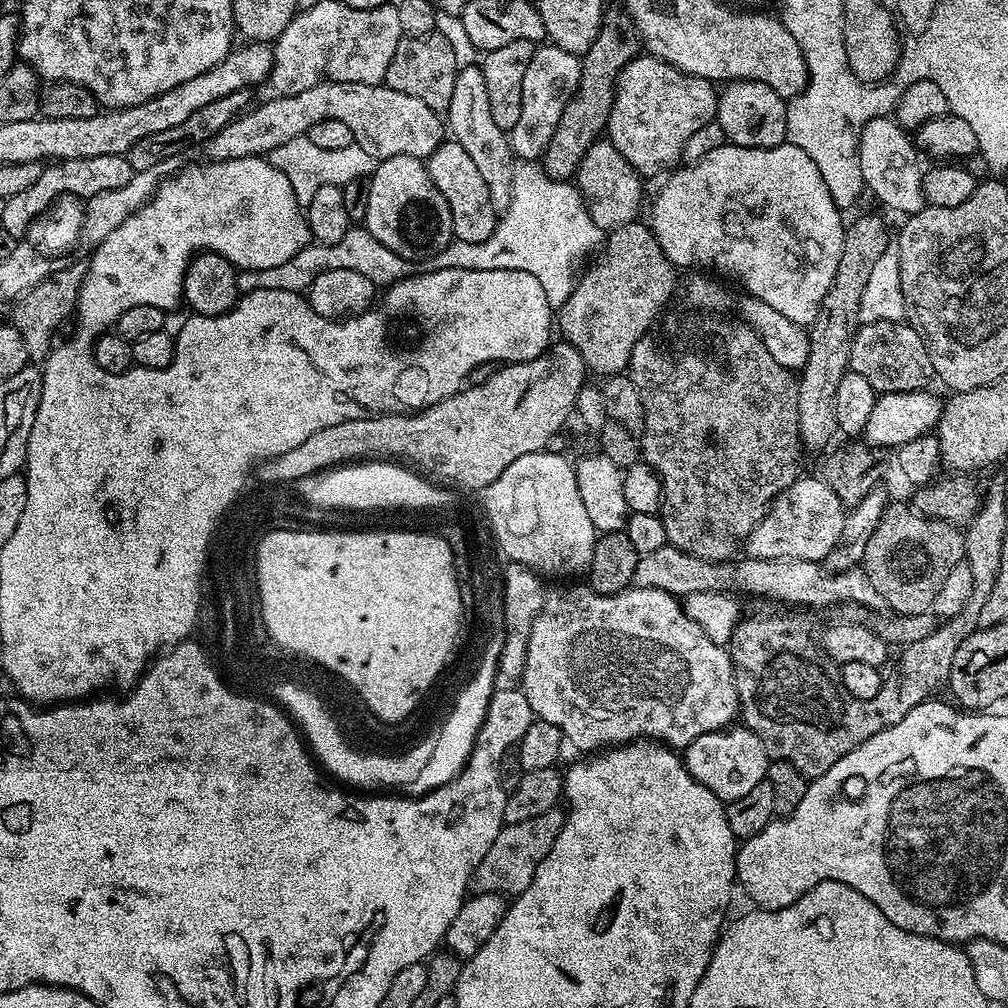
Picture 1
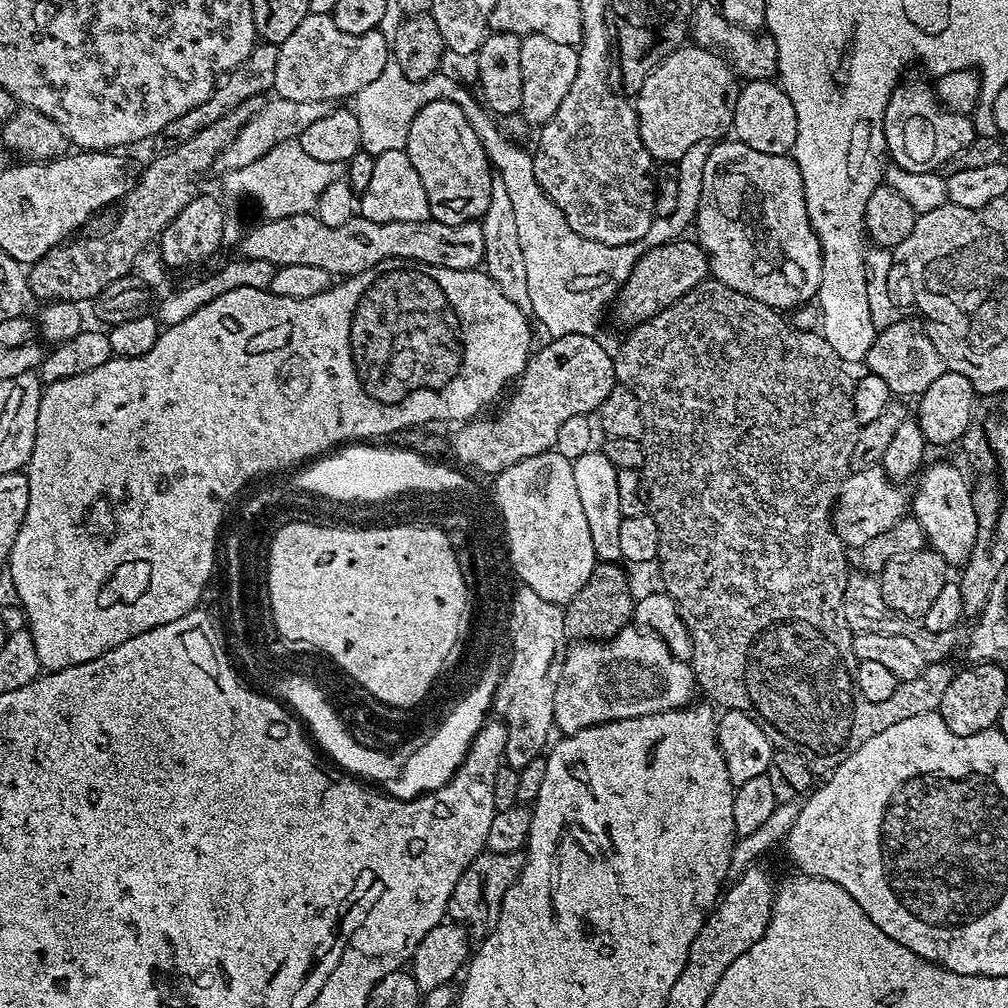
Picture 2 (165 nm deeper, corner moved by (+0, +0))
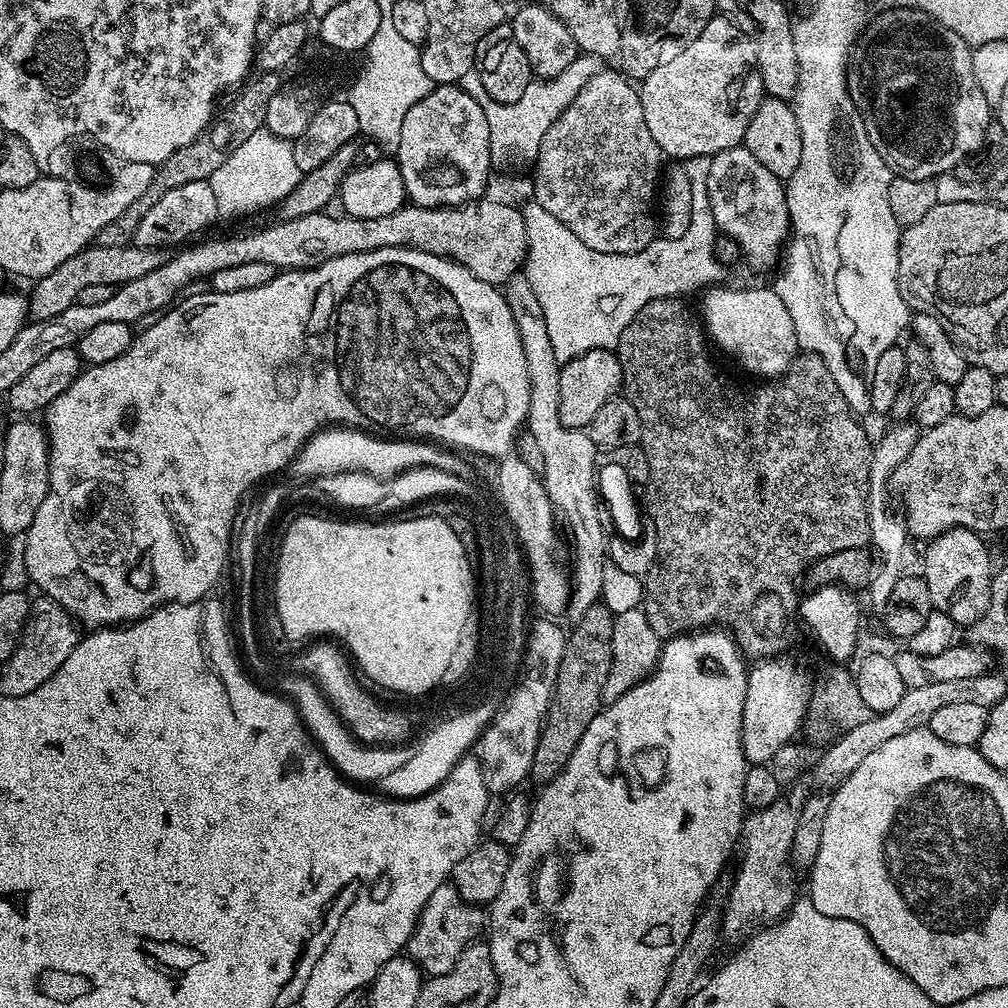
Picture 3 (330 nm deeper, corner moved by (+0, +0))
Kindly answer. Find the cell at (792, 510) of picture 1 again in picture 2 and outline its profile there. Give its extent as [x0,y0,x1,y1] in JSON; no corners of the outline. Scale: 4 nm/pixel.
[832,466,910,550]

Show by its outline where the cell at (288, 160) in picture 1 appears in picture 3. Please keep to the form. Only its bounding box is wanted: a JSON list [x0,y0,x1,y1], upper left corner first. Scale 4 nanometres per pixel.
[210,128,302,216]

